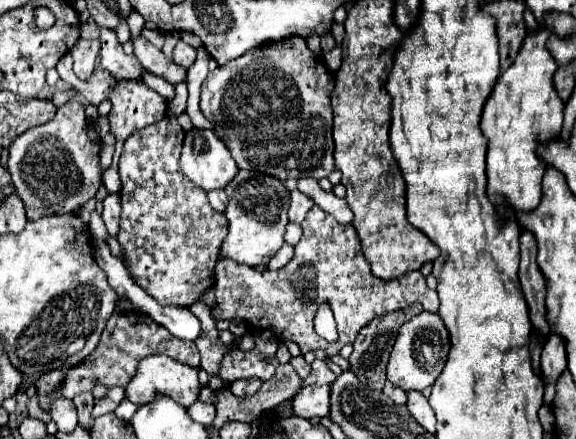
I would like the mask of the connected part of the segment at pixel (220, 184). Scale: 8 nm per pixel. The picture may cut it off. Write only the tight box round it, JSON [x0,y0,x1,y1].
[181,129,237,189]

